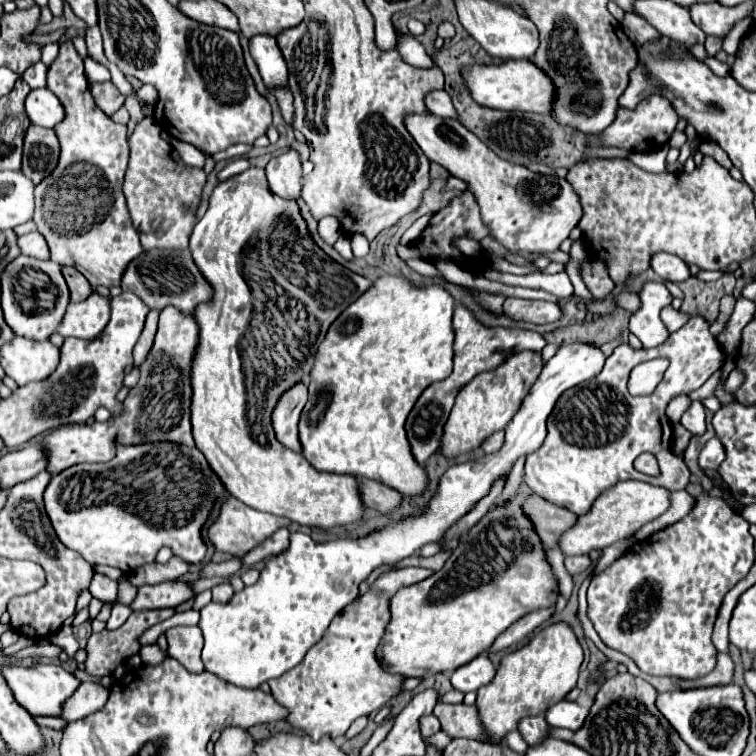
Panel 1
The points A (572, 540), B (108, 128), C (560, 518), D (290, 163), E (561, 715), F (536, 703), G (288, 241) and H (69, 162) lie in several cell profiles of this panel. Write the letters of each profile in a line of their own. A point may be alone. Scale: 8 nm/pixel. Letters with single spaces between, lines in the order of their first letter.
A
B H
C
D
E
F
G

